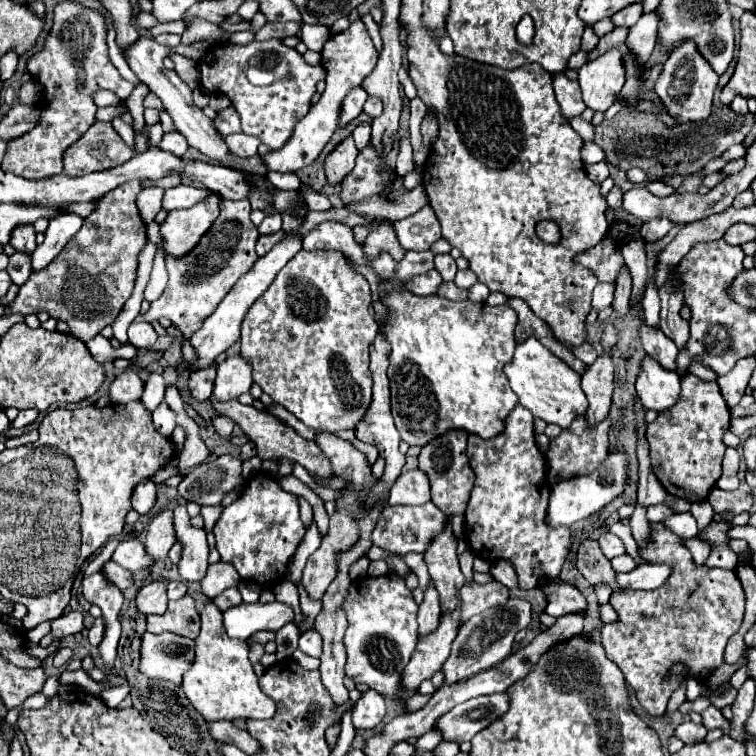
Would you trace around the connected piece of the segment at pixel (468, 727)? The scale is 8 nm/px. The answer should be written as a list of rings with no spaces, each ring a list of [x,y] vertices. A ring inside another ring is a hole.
[[[507,694],[477,696],[445,712],[433,728],[443,734],[443,740],[463,744],[469,742],[477,732],[487,728],[495,718],[505,714],[507,706]]]

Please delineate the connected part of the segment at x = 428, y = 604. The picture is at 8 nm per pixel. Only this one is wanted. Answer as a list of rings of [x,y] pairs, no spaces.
[[[433,580],[429,582],[429,586],[425,588],[425,598],[419,606],[419,636],[433,632],[439,626],[439,614],[441,614],[441,602],[439,602],[439,592],[433,584]]]

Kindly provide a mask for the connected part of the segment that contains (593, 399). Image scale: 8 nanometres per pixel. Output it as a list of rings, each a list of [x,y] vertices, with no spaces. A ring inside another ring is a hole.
[[[607,354],[597,358],[597,362],[583,374],[583,392],[589,398],[587,422],[595,426],[605,420],[613,394],[613,364]]]

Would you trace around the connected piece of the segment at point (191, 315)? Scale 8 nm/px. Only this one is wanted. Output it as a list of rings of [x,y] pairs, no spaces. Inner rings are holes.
[[[223,200],[223,208],[215,224],[203,234],[199,244],[181,256],[167,256],[167,272],[169,282],[165,292],[159,300],[150,303],[149,310],[135,318],[136,322],[151,322],[162,317],[169,318],[171,324],[181,330],[185,338],[191,338],[193,332],[197,332],[203,322],[215,312],[215,306],[229,294],[229,290],[237,284],[237,280],[247,274],[253,264],[259,260],[255,252],[255,244],[259,238],[257,226],[249,218],[251,214],[251,202],[239,200],[239,202],[227,202]]]

